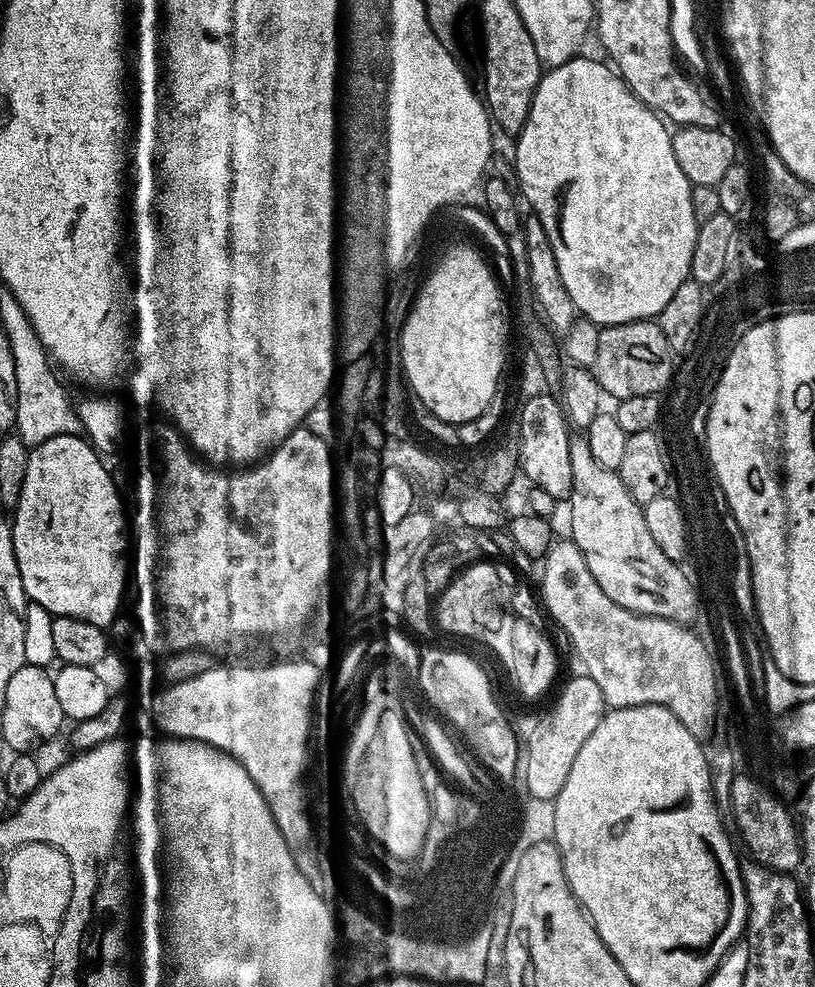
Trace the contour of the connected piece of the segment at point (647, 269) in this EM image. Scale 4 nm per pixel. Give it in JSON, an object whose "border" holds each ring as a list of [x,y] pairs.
{"border":[[[581,54],[562,66],[547,69],[541,75],[538,86],[534,90],[526,126],[522,126],[520,135],[514,140],[516,144],[514,175],[523,203],[525,205],[528,203],[532,207],[531,215],[538,222],[542,222],[542,230],[546,230],[546,238],[550,238],[550,246],[554,246],[554,259],[558,261],[558,274],[562,274],[562,286],[566,286],[566,294],[570,294],[577,313],[597,326],[607,326],[659,317],[666,302],[670,302],[670,297],[678,291],[678,286],[682,286],[682,282],[689,279],[698,221],[692,205],[693,185],[686,178],[686,174],[682,174],[682,166],[678,166],[678,158],[674,158],[672,132],[669,125],[647,104],[640,101],[628,89],[624,79],[603,59],[601,60],[591,60],[587,54]]]}

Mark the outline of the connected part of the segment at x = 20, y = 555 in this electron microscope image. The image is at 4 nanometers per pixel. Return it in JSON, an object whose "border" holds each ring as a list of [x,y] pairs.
{"border":[[[83,435],[50,438],[39,444],[37,448],[31,449],[26,462],[26,482],[22,482],[22,494],[16,503],[11,525],[14,554],[18,558],[18,570],[22,574],[22,586],[26,590],[29,601],[44,607],[52,617],[78,618],[82,622],[90,622],[94,626],[108,630],[111,629],[117,616],[121,615],[120,603],[123,600],[125,603],[126,589],[130,584],[130,532],[126,527],[126,504],[122,499],[121,489],[118,487],[117,481],[116,484],[112,481],[111,474],[104,469],[104,464],[100,460],[103,460],[101,453],[97,452]]]}

